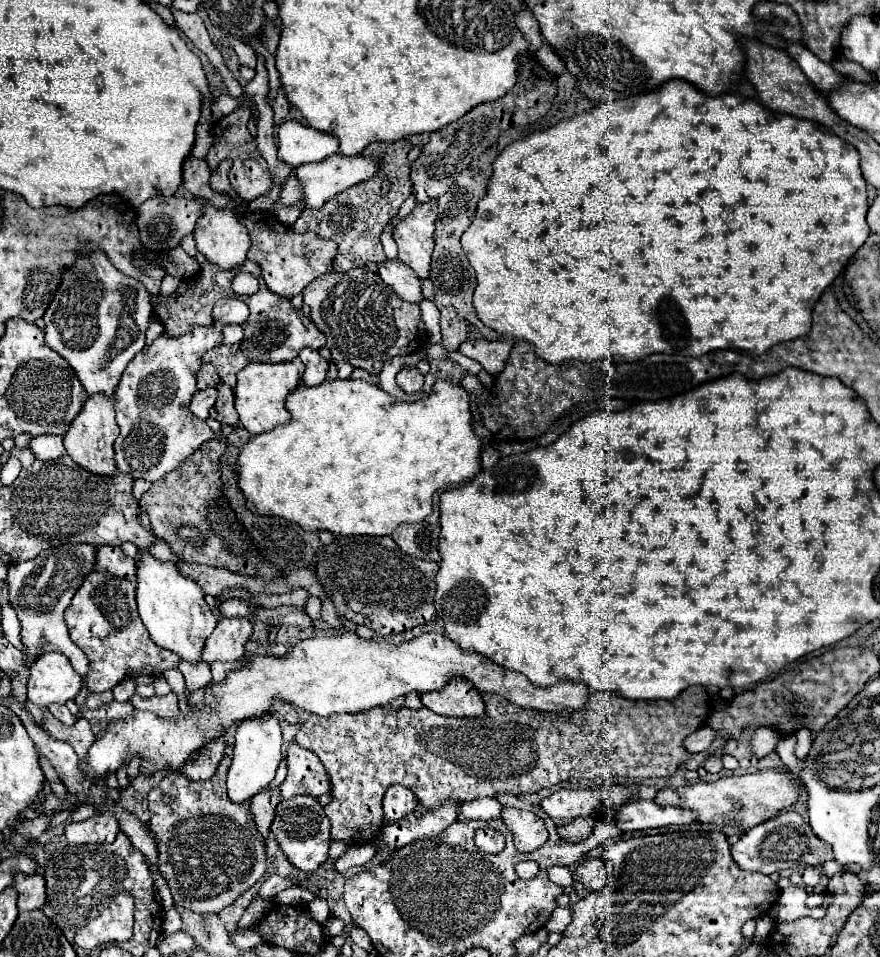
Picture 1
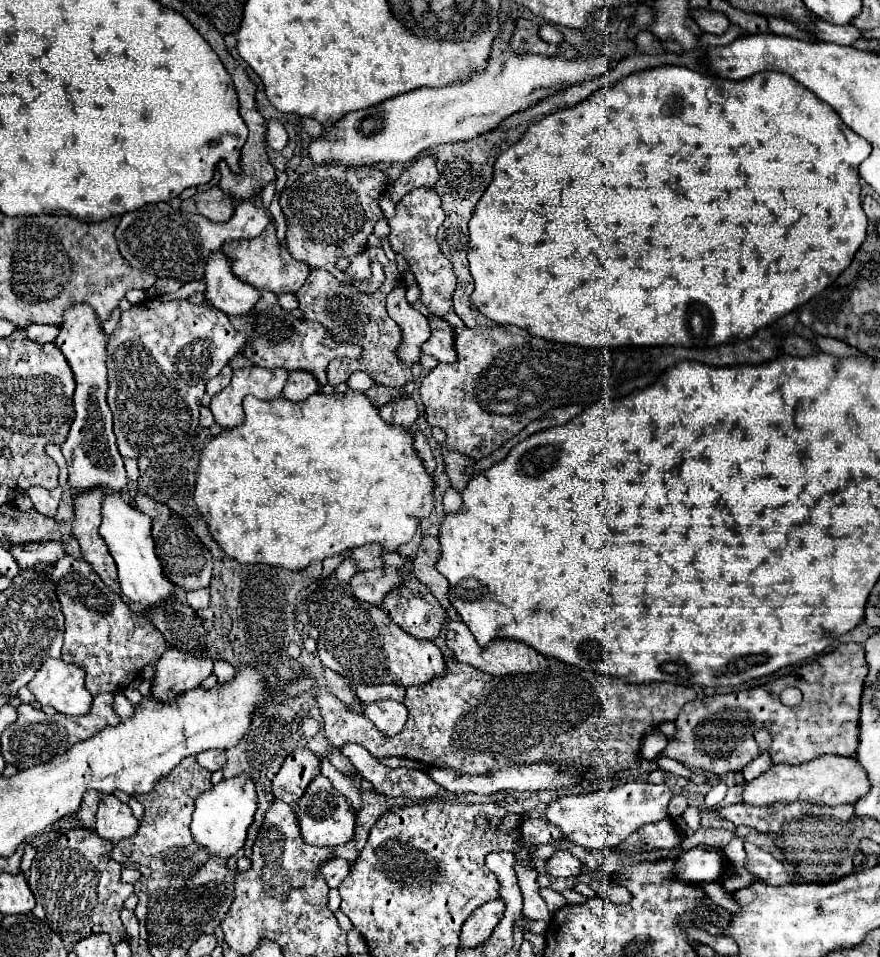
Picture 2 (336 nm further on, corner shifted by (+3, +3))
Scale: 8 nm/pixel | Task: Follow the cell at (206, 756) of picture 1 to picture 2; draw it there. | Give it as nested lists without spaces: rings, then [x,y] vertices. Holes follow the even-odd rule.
[[[203,751],[197,755],[197,763],[201,767],[205,767],[207,771],[217,771],[217,769],[223,769],[225,765],[225,751]]]

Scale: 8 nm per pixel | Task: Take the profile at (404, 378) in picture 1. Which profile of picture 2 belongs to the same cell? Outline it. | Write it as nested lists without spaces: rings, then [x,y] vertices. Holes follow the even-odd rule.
[[[399,397],[393,399],[389,403],[385,403],[383,407],[379,407],[379,413],[385,421],[393,423],[393,425],[401,425],[401,427],[411,427],[415,423],[415,419],[419,417],[417,405],[413,401],[413,397]]]

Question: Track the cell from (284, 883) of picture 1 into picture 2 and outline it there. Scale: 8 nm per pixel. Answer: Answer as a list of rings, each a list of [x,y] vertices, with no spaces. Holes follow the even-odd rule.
[[[331,859],[321,865],[319,873],[323,875],[323,879],[329,887],[339,887],[343,877],[349,875],[349,869],[351,869],[351,863],[347,863],[345,859]]]

